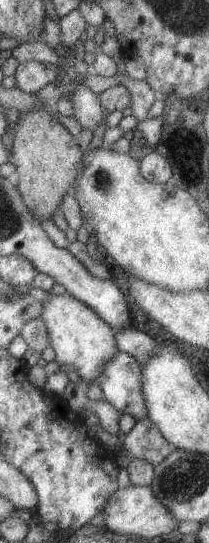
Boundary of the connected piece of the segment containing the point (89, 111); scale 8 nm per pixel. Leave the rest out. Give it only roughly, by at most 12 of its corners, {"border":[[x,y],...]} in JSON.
{"border":[[81,80],[70,95],[81,130],[93,131],[103,116],[98,96]]}

